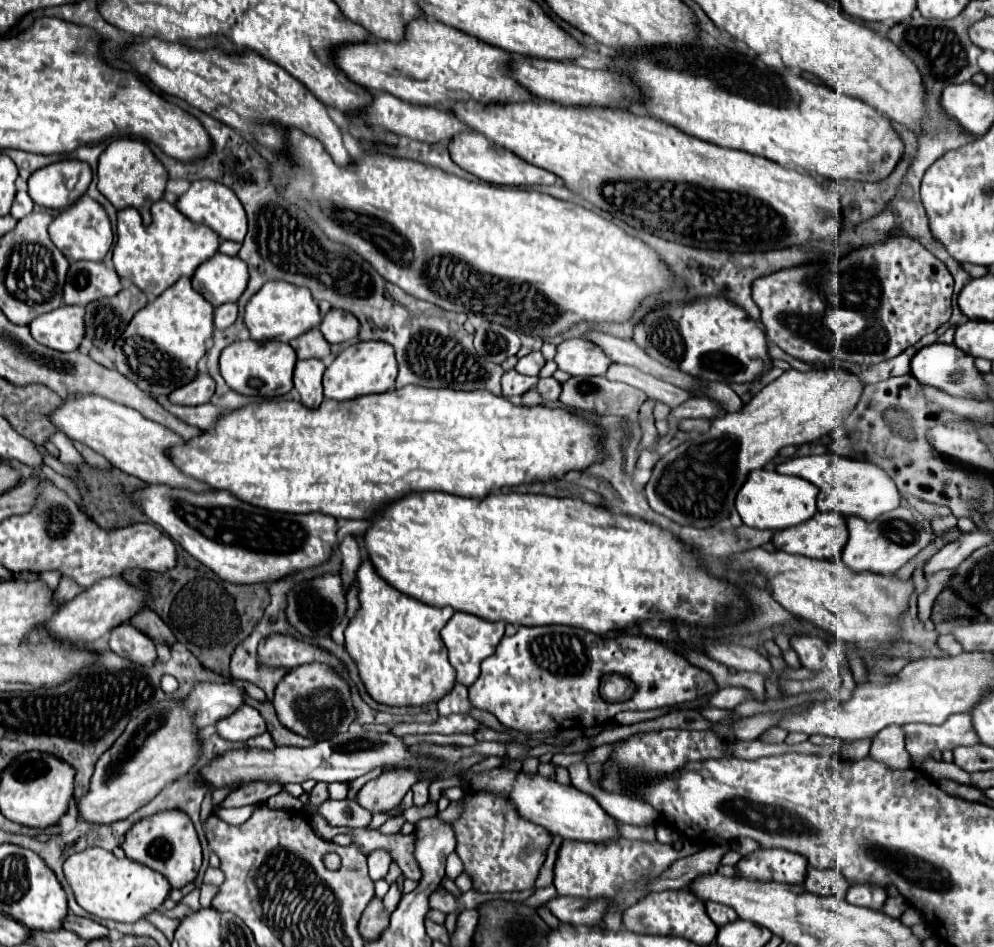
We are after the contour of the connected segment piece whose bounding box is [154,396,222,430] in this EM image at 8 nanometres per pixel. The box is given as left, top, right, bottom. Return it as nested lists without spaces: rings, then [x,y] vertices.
[[[154,396],[156,402],[160,402],[160,406],[164,406],[170,414],[174,414],[176,418],[180,418],[182,422],[196,426],[200,430],[208,430],[214,426],[216,418],[220,416],[220,408],[216,408],[214,404],[200,404],[200,406],[178,406],[168,402],[168,396]]]

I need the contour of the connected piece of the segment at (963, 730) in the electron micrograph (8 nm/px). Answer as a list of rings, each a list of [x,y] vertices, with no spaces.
[[[952,714],[940,726],[908,724],[904,726],[904,734],[906,750],[912,754],[916,766],[920,766],[932,750],[954,750],[956,746],[972,746],[978,742],[968,714]]]

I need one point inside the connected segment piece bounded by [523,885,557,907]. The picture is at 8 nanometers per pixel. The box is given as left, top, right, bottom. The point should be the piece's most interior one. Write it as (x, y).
(539, 897)

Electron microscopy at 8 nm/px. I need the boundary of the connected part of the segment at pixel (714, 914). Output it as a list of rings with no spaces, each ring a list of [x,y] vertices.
[[[706,902],[706,910],[708,910],[708,916],[712,918],[712,922],[718,928],[724,926],[724,924],[728,924],[728,922],[738,920],[738,914],[732,908],[728,908],[724,904],[718,904],[718,902]]]

